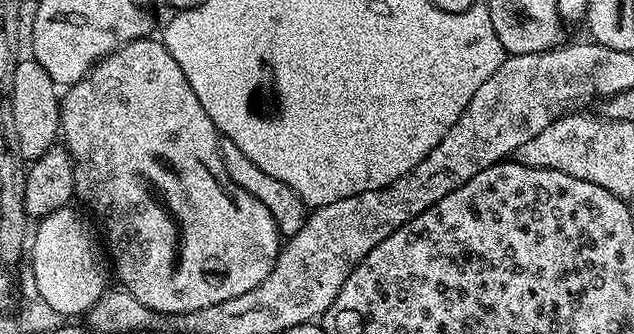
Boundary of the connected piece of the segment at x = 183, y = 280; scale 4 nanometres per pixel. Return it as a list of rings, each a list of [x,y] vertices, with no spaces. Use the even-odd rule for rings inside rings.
[[[152,40],[131,41],[129,45],[115,49],[110,56],[96,62],[77,85],[71,86],[63,94],[60,103],[60,132],[63,146],[72,156],[76,197],[84,200],[100,216],[100,221],[104,224],[105,233],[102,233],[102,237],[106,242],[106,253],[110,258],[111,268],[115,276],[116,273],[120,276],[119,284],[146,308],[153,309],[161,315],[171,315],[198,311],[202,307],[222,303],[222,299],[234,299],[238,295],[246,295],[246,291],[254,291],[254,287],[258,287],[262,279],[270,275],[280,253],[282,236],[270,211],[250,195],[249,191],[236,186],[221,172],[220,134],[217,133],[210,115],[206,115],[202,103],[198,103],[198,95],[194,95],[190,83],[186,83],[186,75],[182,75],[182,67],[178,67],[174,55],[170,55],[163,40]]]

